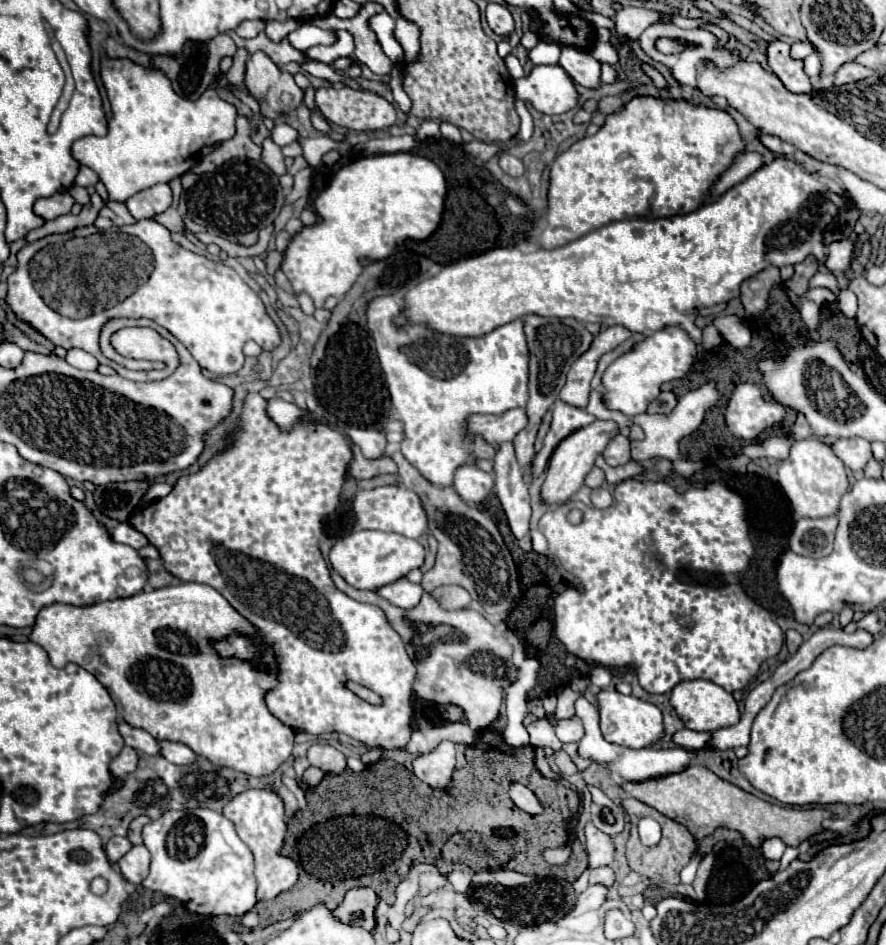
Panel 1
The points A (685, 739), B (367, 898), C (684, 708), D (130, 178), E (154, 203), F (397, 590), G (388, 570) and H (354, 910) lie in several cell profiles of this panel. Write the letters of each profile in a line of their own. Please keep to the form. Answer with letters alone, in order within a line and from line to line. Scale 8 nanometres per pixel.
A
B H
C
D
E
F
G

